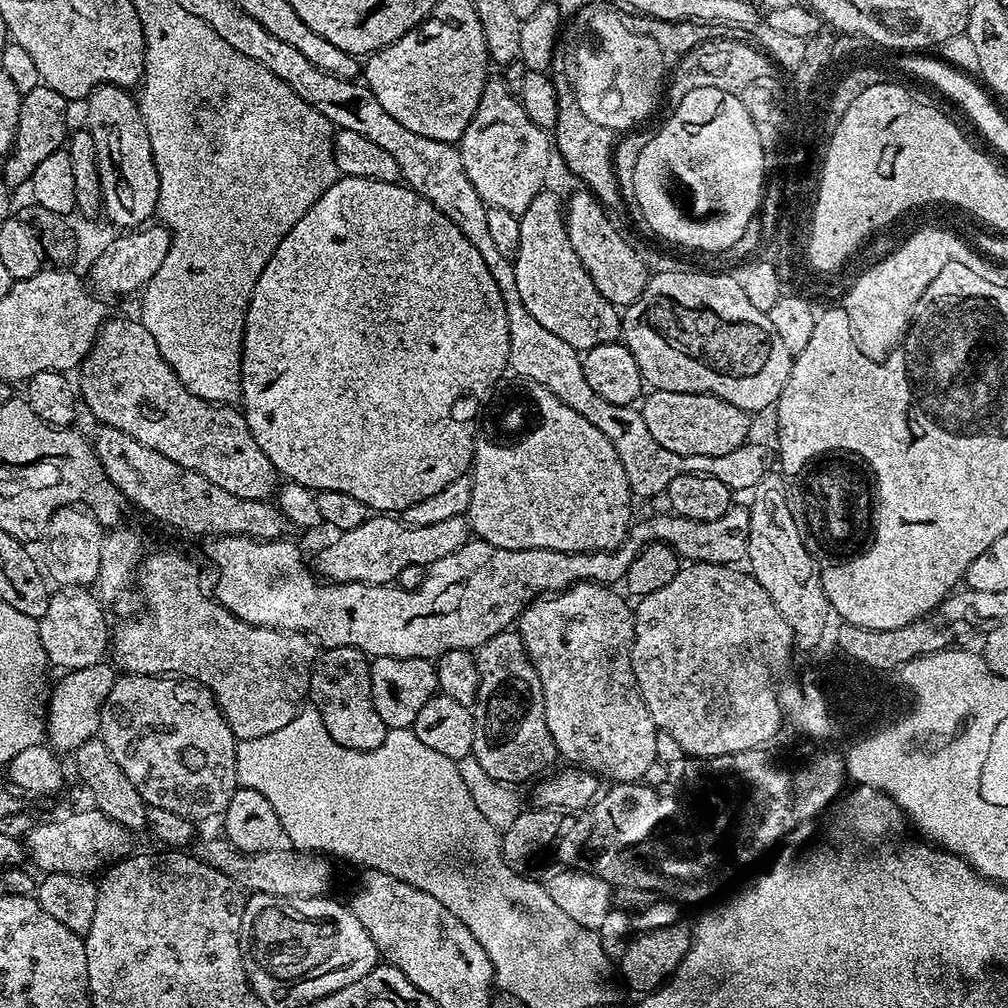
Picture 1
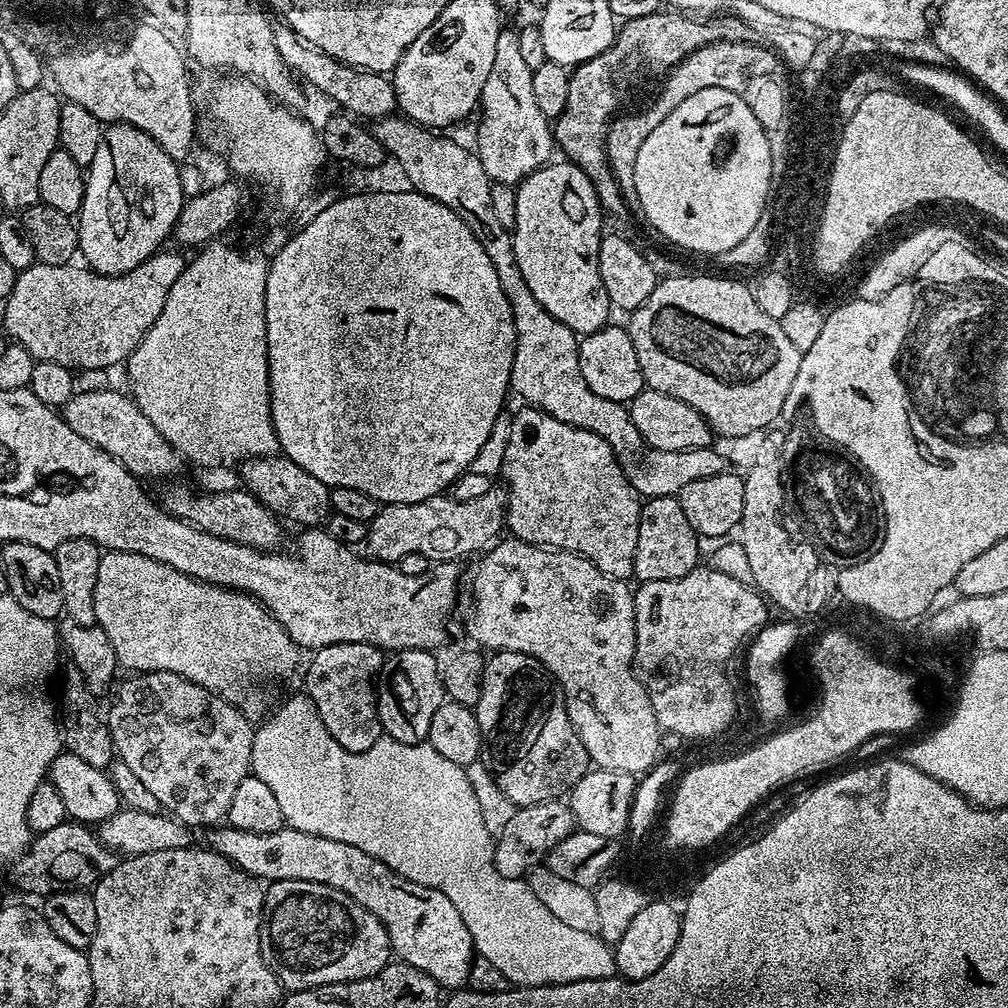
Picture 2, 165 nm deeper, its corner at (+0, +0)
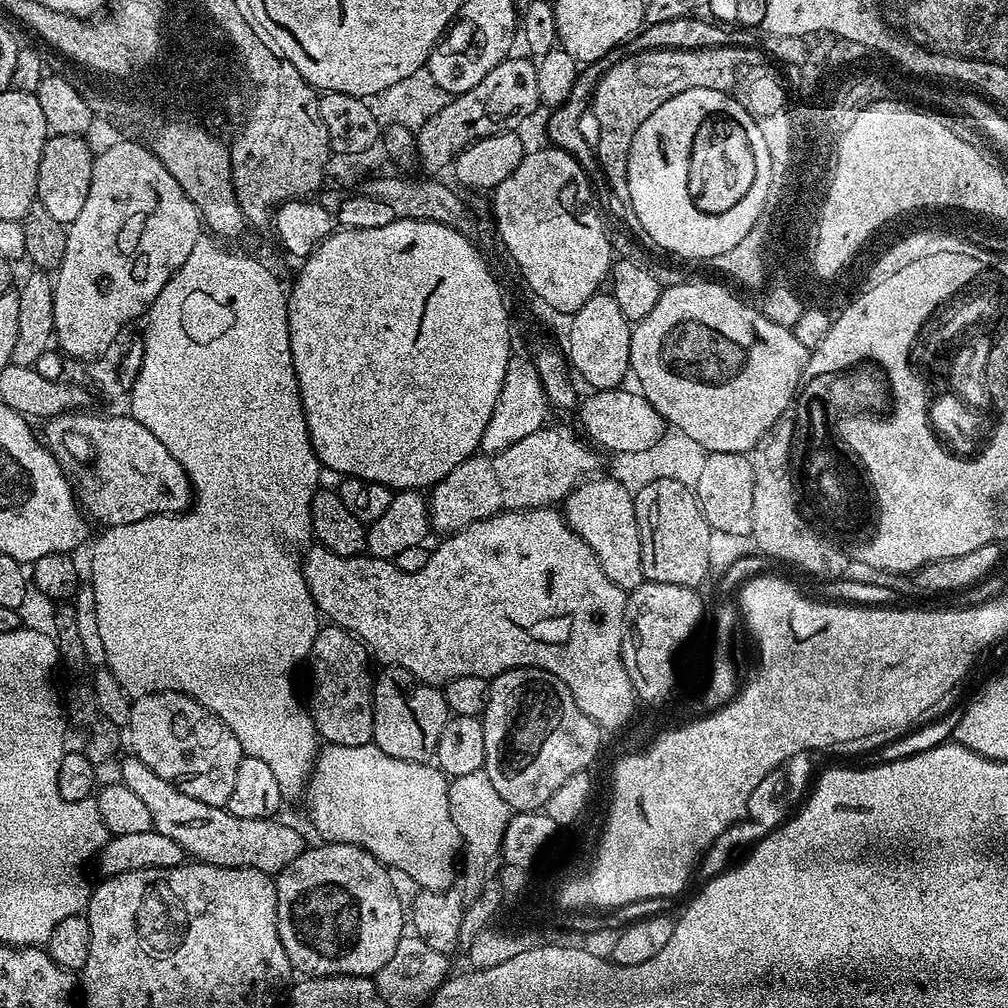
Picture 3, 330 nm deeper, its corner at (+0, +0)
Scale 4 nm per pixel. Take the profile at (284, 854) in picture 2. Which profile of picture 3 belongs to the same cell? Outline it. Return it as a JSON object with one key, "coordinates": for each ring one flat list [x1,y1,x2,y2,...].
{"coordinates":[[131,754,125,756,120,764,119,783,134,790,150,810,153,829,178,842,193,861,223,868,256,868,259,872,275,874,290,866,290,862,304,852,306,841,300,837,299,830,283,824,280,818,238,818,230,814,227,807,206,806,206,802,190,798,190,794,177,788,172,781,158,778,142,758]]}

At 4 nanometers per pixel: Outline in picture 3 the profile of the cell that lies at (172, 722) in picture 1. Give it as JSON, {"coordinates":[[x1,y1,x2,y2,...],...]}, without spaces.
{"coordinates":[[151,692,145,696,137,696,130,703,130,714,126,725,126,744,132,748,131,755,142,758,158,778,172,781,190,798,198,798,198,802,206,802,206,806,222,808,230,802,230,794,234,790,234,778,238,775,238,766,245,754,238,738,208,708,196,701,193,696,185,696,182,692]]}

